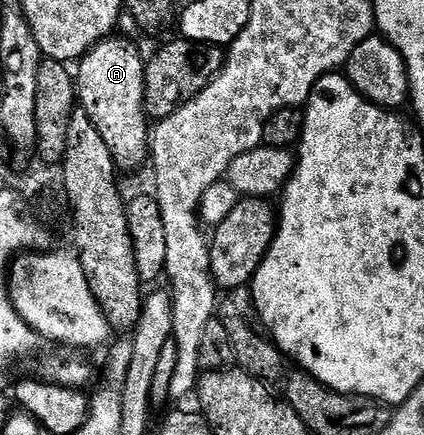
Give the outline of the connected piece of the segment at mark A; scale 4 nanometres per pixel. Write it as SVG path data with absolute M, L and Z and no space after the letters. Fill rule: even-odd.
M111 37L97 43L87 55L77 60L77 106L96 125L97 132L108 145L119 172L134 171L150 154L152 127L144 106L144 55L126 39Z

